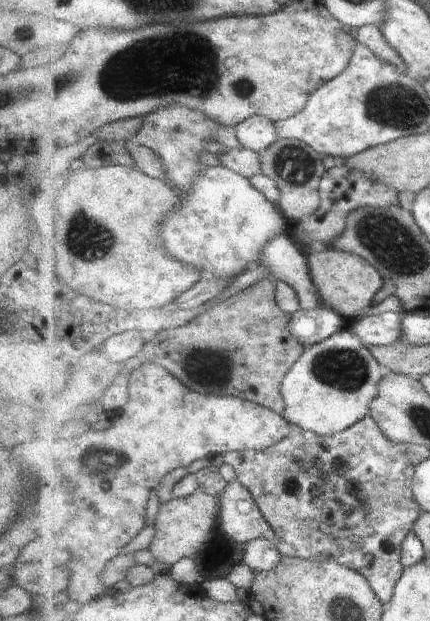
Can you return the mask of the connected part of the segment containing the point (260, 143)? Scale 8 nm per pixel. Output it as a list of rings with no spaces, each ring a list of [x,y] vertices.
[[[254,116],[252,120],[248,118],[244,123],[237,125],[235,131],[238,140],[246,149],[261,154],[280,140],[276,132],[276,122],[268,120],[266,116]]]

